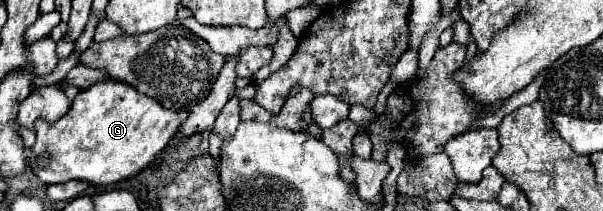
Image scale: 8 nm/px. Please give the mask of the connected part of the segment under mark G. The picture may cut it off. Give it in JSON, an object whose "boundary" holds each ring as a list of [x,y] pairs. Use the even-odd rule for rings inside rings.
{"boundary":[[[107,79],[81,91],[73,99],[69,113],[59,121],[47,123],[39,119],[35,123],[37,141],[27,161],[45,185],[79,179],[93,187],[109,187],[149,167],[187,117],[187,111],[175,113],[165,109],[135,87]]]}

